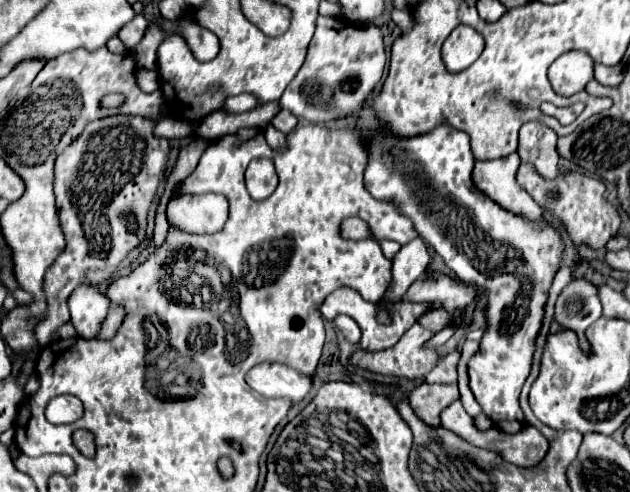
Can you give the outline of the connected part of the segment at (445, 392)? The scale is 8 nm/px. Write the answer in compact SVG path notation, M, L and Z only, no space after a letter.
M420 383L410 393L410 403L416 415L432 427L440 425L440 411L448 407L452 401L458 399L458 387L456 385L440 385L440 383Z

